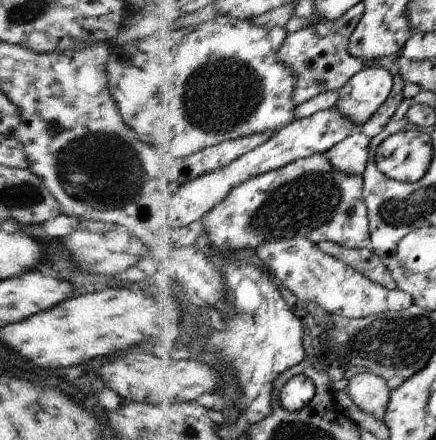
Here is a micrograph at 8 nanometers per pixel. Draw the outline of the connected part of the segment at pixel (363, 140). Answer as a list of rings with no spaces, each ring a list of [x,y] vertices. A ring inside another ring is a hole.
[[[359,129],[327,154],[341,172],[363,176],[372,159],[372,146],[373,139],[363,129]]]

